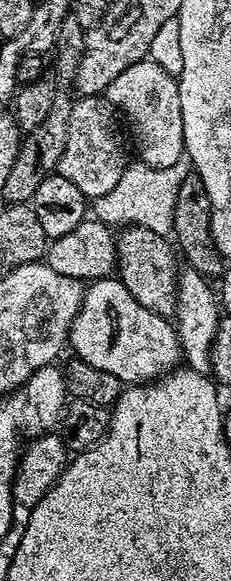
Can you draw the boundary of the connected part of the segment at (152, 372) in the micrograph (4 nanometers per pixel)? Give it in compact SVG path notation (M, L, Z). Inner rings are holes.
M114 275L85 286L82 306L68 334L68 345L71 350L74 348L77 360L109 371L127 386L156 381L183 360L177 328L160 314L140 307L132 291Z

